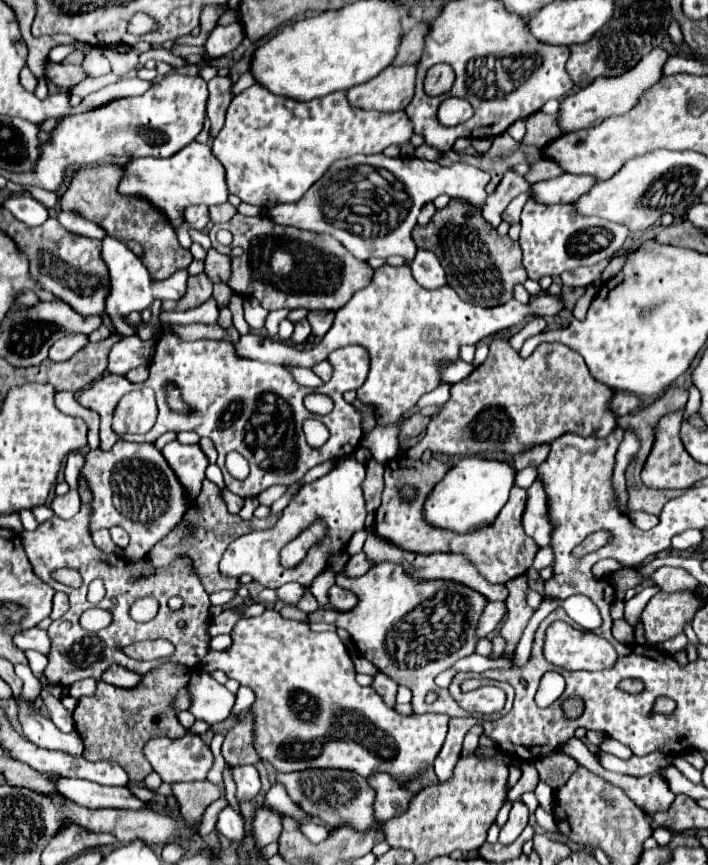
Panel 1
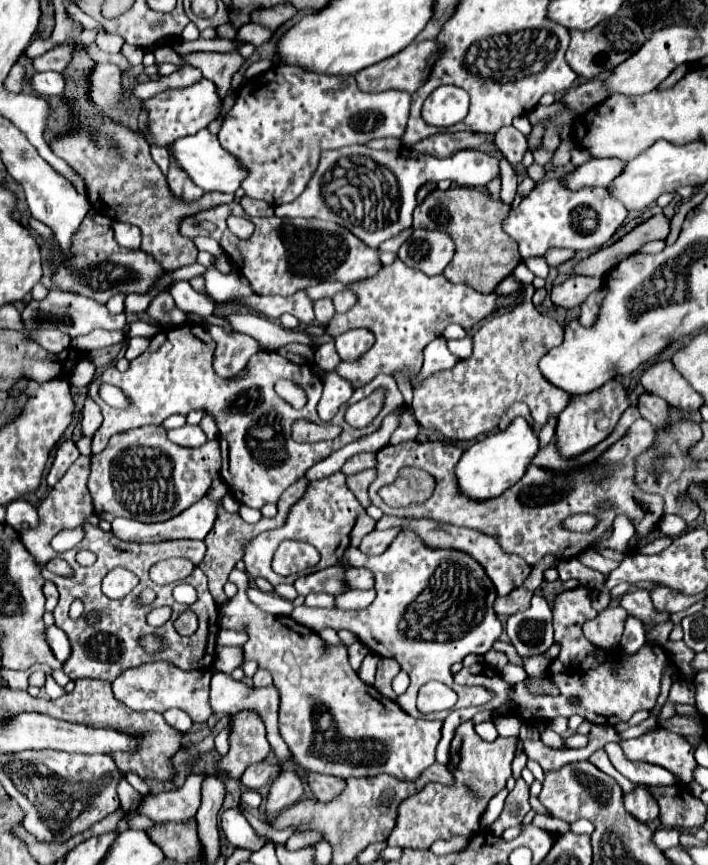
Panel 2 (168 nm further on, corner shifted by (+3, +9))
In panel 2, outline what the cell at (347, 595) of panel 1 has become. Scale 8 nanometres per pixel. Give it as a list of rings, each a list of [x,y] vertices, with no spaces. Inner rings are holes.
[[[367,569],[345,571],[345,585],[349,589],[373,589],[373,575]]]

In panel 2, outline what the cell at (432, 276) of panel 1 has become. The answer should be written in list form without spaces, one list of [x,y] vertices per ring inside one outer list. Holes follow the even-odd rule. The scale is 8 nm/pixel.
[[[415,229],[401,245],[399,259],[425,275],[441,275],[455,253],[455,245],[443,231]]]

